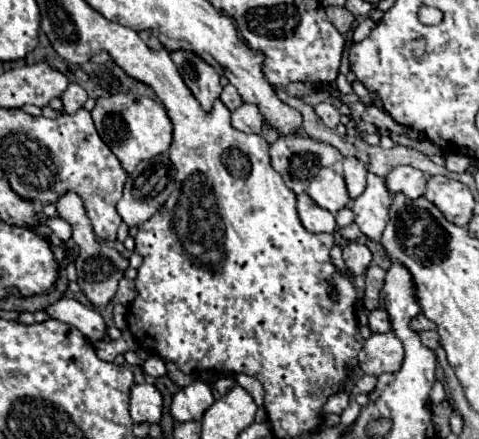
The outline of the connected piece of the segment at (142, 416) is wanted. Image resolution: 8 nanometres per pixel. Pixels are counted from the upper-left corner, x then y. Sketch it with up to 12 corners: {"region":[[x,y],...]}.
{"region":[[133,385],[135,423],[159,423],[163,399],[155,385]]}

